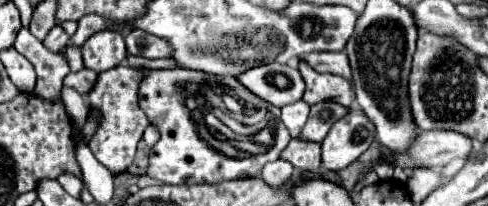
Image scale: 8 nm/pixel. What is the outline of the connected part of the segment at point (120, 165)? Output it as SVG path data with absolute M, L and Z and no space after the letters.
M119 64L111 70L105 70L97 76L97 82L93 88L87 92L87 104L91 110L99 114L99 124L89 140L89 148L95 154L95 158L111 172L111 174L121 174L125 172L135 158L137 142L141 140L143 130L149 126L147 116L143 110L137 106L137 86L139 86L139 76L141 72L127 66Z

